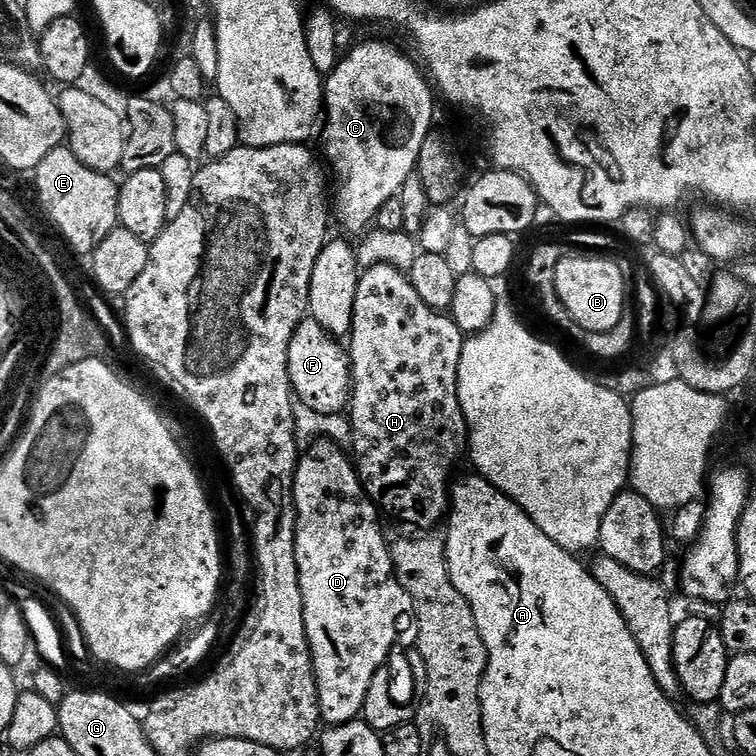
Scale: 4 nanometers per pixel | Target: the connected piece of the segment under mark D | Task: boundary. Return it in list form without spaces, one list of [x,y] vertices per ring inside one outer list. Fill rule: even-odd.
[[[320,440],[308,449],[305,447],[296,463],[296,481],[292,487],[296,503],[296,561],[302,586],[306,634],[316,671],[320,718],[328,726],[345,724],[363,713],[374,674],[389,663],[388,655],[400,636],[416,631],[414,602],[398,582],[392,568],[390,544],[384,541],[384,532],[380,529],[381,513],[364,495],[364,486],[353,461],[345,449],[344,452],[328,440]]]

